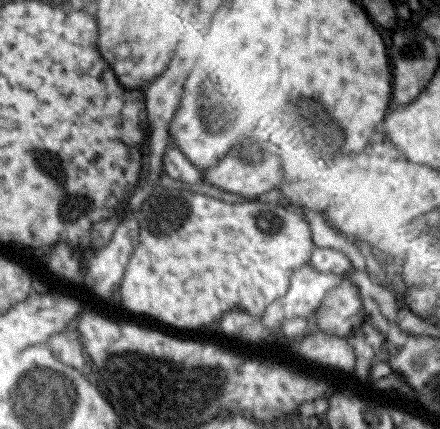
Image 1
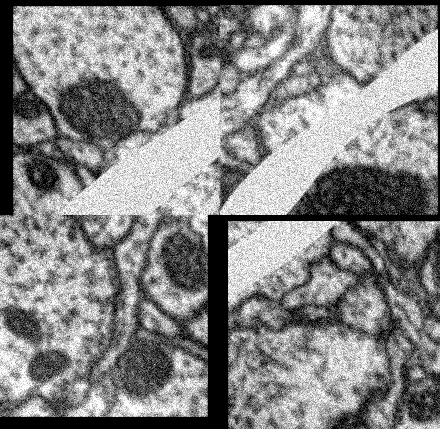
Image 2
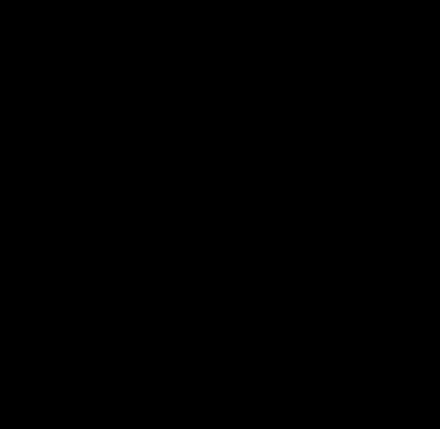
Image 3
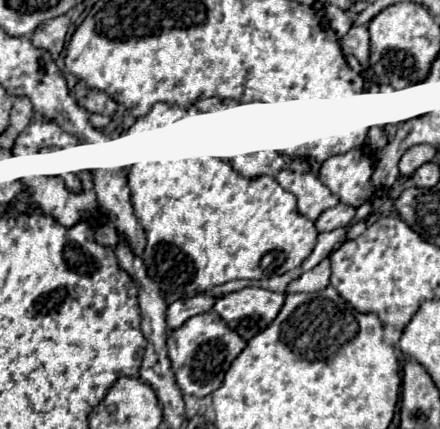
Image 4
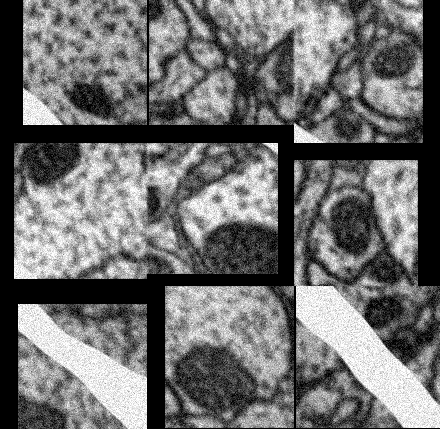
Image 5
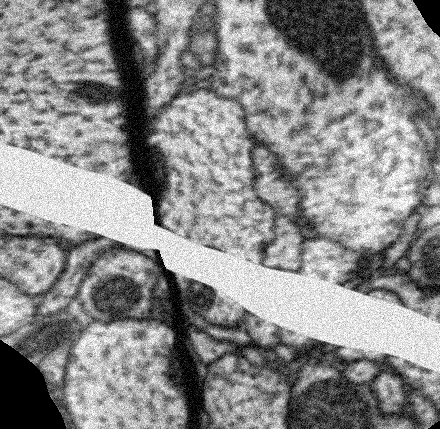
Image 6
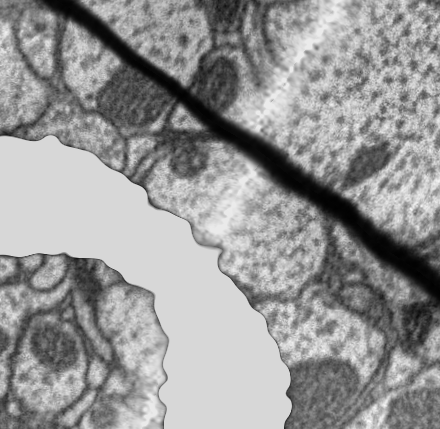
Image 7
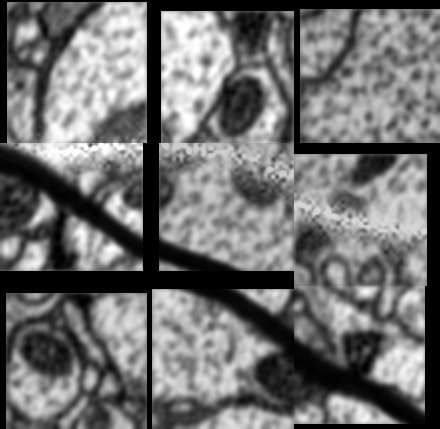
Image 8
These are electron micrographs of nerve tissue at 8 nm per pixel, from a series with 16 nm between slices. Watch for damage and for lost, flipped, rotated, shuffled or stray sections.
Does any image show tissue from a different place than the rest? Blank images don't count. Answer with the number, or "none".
none

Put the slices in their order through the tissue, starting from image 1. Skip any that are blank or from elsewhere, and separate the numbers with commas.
1, 2, 4, 5, 6, 7, 8

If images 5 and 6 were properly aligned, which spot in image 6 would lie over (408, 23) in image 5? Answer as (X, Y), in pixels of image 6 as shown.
(412, 289)

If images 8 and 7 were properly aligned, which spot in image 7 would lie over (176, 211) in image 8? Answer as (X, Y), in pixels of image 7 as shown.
(211, 179)

